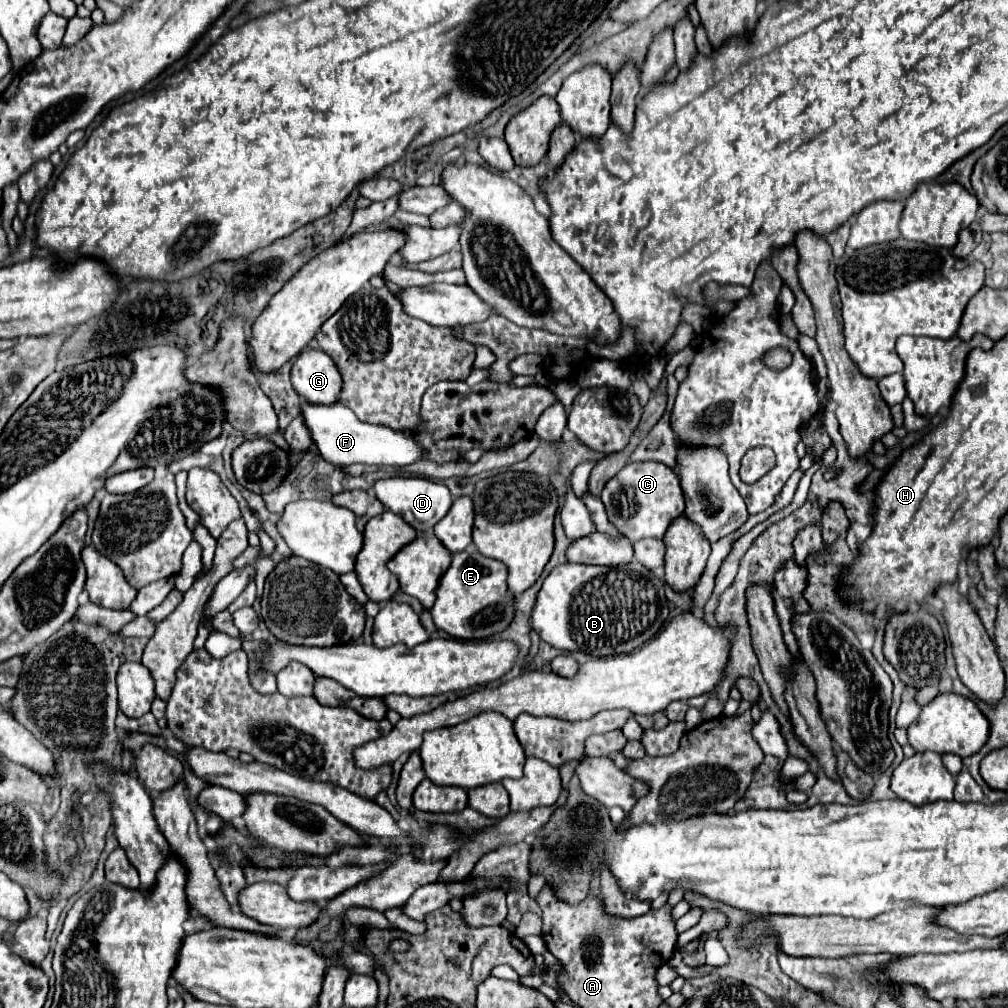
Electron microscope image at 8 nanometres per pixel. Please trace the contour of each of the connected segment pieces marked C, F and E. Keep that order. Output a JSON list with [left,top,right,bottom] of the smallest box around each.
[[601,462,685,542],[301,402,423,466],[431,544,515,640]]

